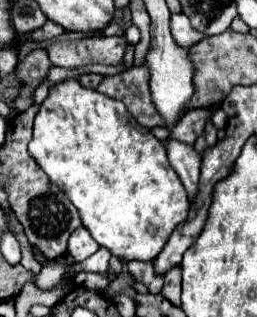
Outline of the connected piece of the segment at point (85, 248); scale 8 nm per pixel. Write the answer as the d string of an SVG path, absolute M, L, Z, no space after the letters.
M80 226L70 234L68 240L68 254L76 260L76 262L84 262L88 256L92 256L100 246L96 244L96 240L90 236L90 232Z

